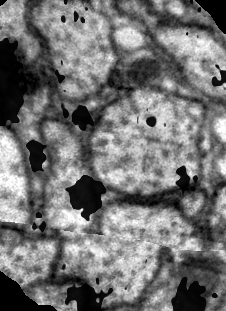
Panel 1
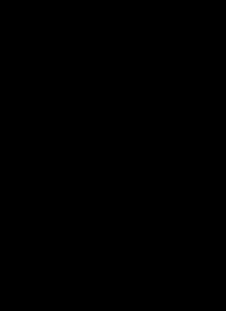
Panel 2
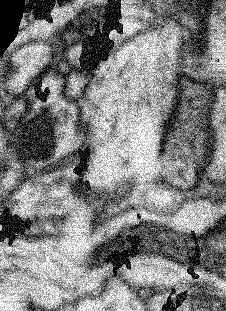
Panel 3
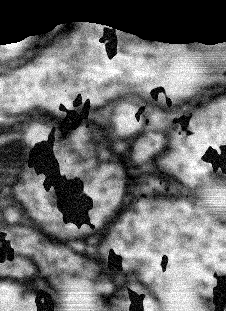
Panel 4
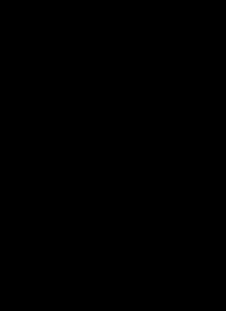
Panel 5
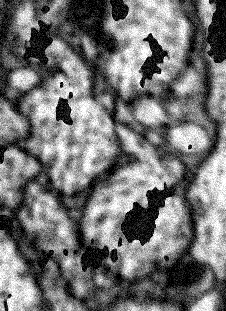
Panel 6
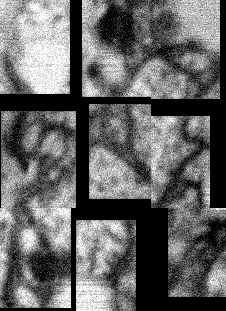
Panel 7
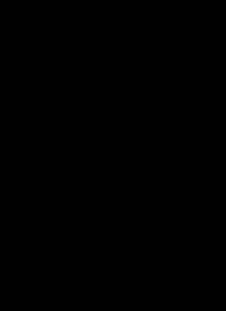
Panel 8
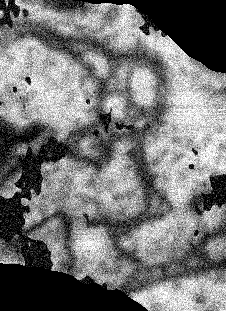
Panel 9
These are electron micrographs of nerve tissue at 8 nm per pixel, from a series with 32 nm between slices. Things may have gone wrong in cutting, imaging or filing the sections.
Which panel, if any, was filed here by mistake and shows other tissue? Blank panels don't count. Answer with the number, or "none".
3

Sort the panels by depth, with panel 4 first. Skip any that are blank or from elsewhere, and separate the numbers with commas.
4, 6, 7, 9, 1

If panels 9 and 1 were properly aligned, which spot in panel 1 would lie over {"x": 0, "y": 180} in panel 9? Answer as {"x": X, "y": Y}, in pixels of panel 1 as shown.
{"x": 153, "y": 283}

